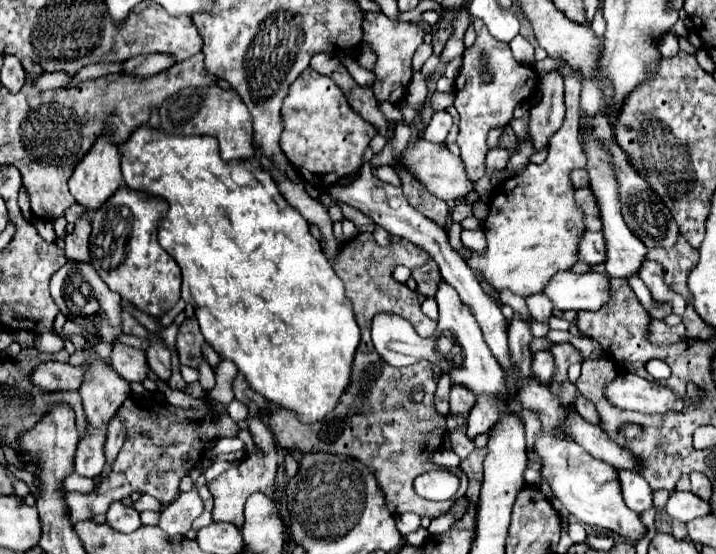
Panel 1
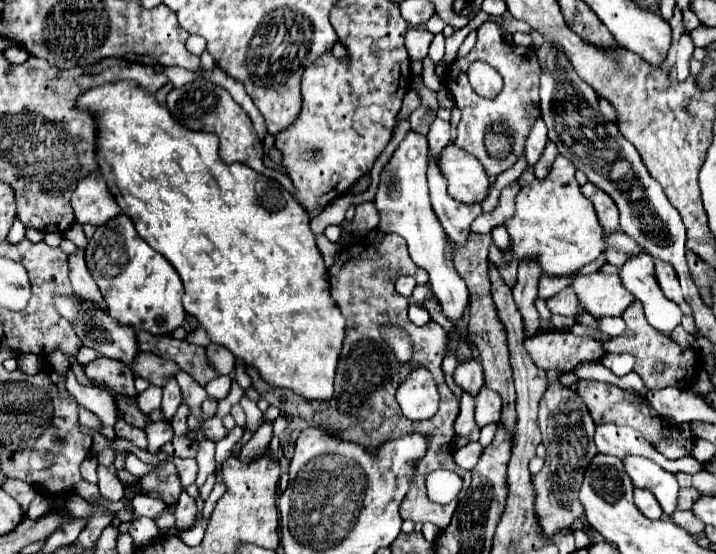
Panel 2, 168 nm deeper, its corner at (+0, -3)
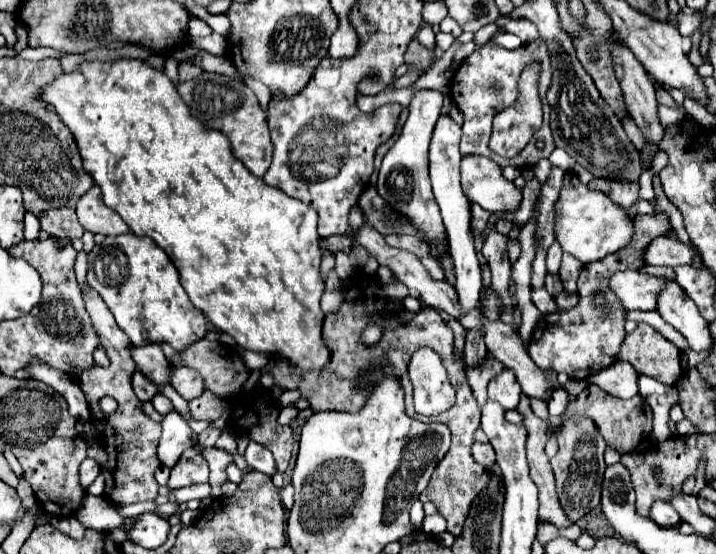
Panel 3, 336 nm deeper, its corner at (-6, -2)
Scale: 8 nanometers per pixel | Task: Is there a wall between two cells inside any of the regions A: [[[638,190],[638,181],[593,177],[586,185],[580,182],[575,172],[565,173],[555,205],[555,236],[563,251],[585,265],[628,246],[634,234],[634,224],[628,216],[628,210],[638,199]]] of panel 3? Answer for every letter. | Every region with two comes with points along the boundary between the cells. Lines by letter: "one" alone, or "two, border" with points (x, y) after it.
A: two, border (587, 185), (592, 189), (603, 191), (627, 211)

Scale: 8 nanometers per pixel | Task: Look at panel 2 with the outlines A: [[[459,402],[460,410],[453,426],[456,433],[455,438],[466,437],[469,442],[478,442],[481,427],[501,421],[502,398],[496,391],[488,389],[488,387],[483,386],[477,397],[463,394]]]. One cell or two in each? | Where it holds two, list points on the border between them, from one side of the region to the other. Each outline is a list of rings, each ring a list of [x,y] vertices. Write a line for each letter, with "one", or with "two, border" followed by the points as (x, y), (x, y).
A: two, border (475, 397), (474, 422), (480, 428)

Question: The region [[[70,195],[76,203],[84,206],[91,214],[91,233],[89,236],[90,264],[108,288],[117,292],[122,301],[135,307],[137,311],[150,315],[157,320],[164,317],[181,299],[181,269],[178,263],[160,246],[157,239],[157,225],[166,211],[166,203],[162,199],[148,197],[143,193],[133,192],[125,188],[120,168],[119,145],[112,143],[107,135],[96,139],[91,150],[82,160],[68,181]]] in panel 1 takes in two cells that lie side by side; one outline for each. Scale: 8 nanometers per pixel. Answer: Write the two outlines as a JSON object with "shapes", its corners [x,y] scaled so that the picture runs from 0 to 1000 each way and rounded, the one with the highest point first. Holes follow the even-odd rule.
{"shapes":[[[[149,244],[134,251],[134,258],[127,271],[106,298],[106,305],[95,327],[98,352],[102,354],[106,366],[117,372],[126,386],[141,375],[172,336],[166,262],[156,258]]],[[[172,336],[127,386],[124,426],[126,477],[140,504],[163,527],[170,543],[219,578],[253,540],[253,486],[219,431],[221,399],[230,381],[232,366],[226,359]]]]}

